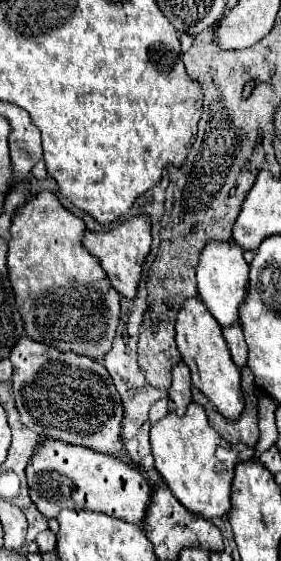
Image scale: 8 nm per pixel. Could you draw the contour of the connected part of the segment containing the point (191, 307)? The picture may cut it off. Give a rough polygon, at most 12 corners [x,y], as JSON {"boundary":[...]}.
{"boundary":[[199,297],[177,313],[177,349],[227,419],[243,411],[241,373]]}

